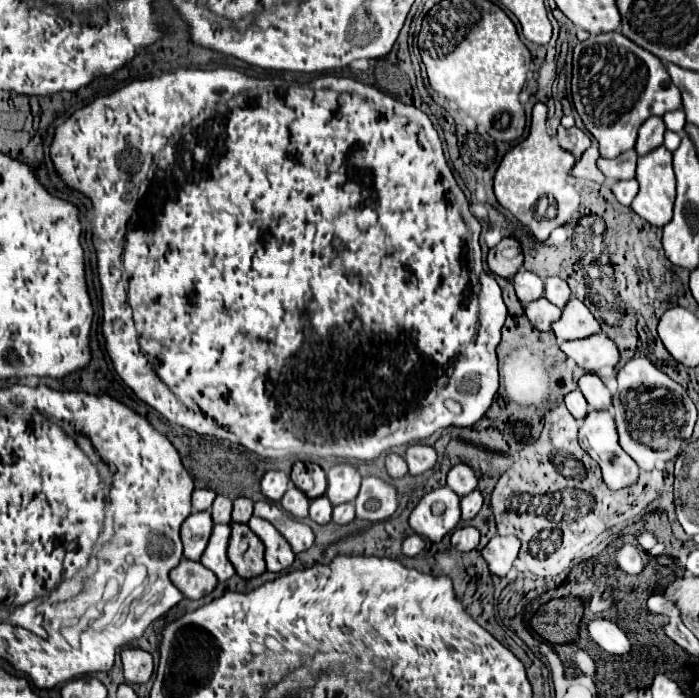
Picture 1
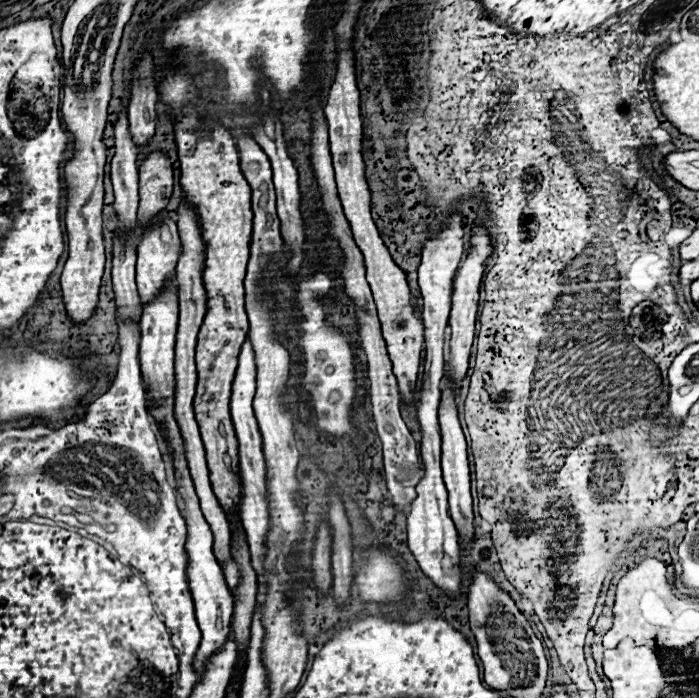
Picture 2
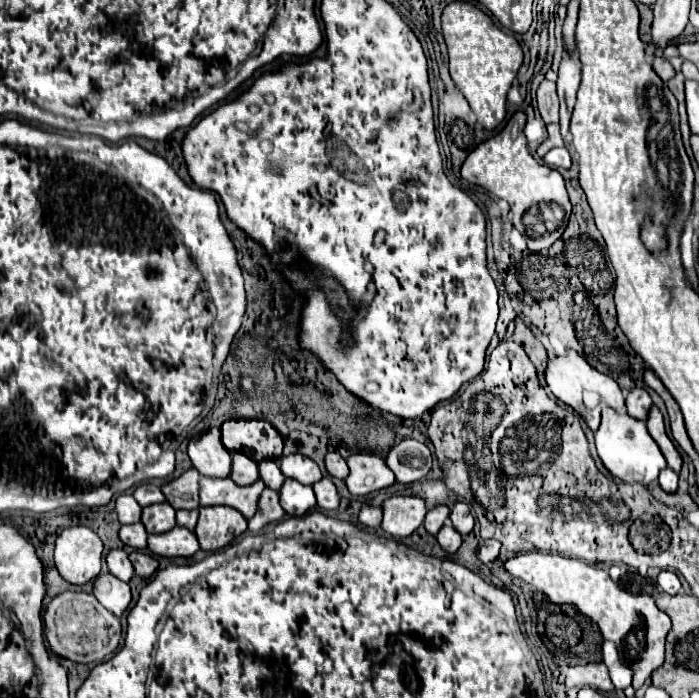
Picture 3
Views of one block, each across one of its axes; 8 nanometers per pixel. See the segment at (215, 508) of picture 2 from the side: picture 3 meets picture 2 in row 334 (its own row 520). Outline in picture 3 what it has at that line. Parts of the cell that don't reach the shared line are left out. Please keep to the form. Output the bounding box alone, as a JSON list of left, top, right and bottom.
[176,510,198,530]

